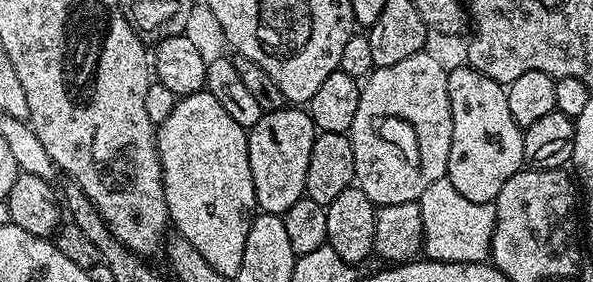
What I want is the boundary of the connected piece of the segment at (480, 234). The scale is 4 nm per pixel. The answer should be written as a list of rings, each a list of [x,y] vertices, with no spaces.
[[[445,178],[433,182],[423,194],[418,204],[424,223],[422,251],[426,259],[458,264],[481,264],[490,257],[491,239],[495,229],[494,203],[478,204],[469,202],[453,187],[453,182]]]

